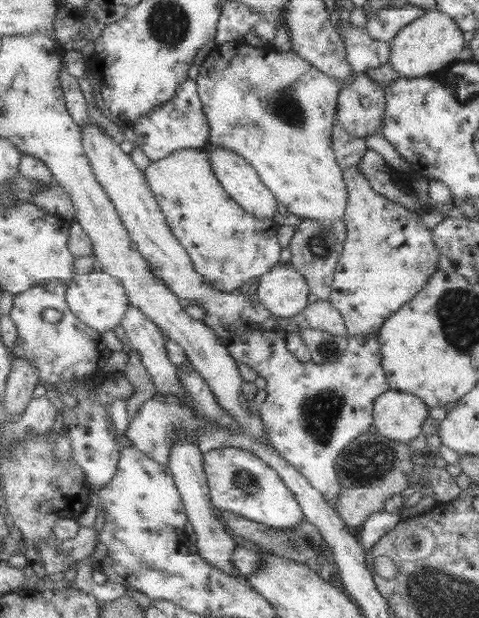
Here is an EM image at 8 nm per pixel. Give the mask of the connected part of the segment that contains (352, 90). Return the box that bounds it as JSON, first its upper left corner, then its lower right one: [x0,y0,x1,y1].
[337,73,386,140]

